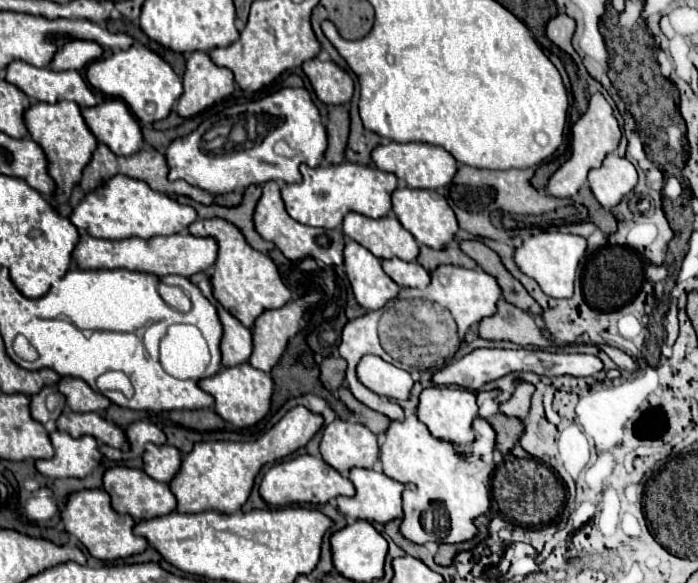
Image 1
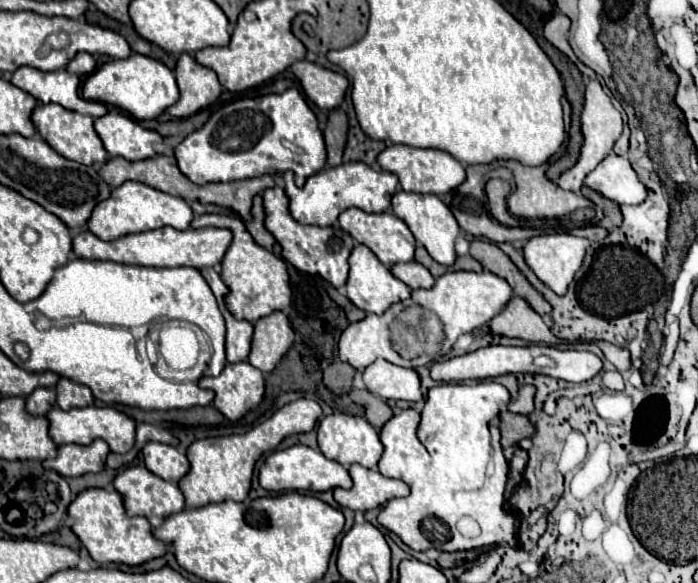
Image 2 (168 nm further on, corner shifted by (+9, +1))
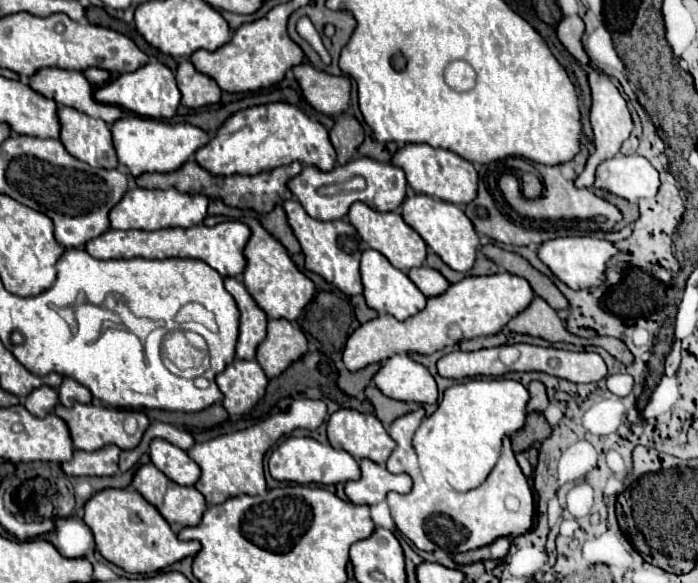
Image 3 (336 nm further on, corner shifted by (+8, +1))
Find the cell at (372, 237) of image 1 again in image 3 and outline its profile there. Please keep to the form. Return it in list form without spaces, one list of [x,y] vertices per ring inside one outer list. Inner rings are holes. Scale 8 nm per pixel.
[[[355,203],[349,209],[349,221],[353,223],[353,227],[357,227],[359,235],[365,239],[365,243],[379,251],[381,255],[385,255],[389,259],[389,263],[393,263],[393,267],[401,269],[401,271],[409,271],[413,267],[421,267],[425,263],[427,257],[427,243],[423,243],[423,239],[419,237],[417,231],[413,231],[399,213],[381,213],[371,209],[365,203]]]

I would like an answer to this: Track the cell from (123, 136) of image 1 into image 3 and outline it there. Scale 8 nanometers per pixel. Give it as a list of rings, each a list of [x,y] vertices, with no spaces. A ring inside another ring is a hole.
[[[125,115],[115,125],[111,125],[113,145],[131,177],[139,177],[143,173],[171,173],[181,169],[181,165],[195,155],[199,147],[209,141],[207,131],[189,125],[189,123],[165,123],[157,119],[141,119],[139,115]]]

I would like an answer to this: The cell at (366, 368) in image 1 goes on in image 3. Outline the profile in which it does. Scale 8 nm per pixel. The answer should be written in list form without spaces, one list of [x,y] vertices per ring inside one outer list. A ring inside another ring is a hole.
[[[393,355],[387,359],[373,381],[385,395],[397,401],[437,403],[439,397],[433,375],[409,355]]]

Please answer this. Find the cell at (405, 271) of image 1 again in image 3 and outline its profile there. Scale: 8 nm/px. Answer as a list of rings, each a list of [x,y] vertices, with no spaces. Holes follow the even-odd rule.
[[[423,265],[423,267],[417,267],[417,269],[411,269],[409,271],[409,279],[419,287],[419,291],[425,295],[425,297],[437,297],[437,295],[443,295],[447,289],[449,289],[449,281],[435,269]]]

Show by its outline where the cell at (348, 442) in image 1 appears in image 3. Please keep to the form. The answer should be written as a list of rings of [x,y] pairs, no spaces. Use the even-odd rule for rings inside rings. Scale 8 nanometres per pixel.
[[[337,409],[327,421],[327,437],[333,447],[349,451],[355,459],[371,459],[381,465],[395,449],[395,441],[389,437],[383,423],[373,413],[359,413],[355,409]]]

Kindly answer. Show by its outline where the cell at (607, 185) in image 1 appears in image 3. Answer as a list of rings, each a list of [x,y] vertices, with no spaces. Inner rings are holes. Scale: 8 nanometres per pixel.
[[[617,153],[613,159],[607,159],[597,167],[595,189],[607,189],[627,201],[655,197],[659,185],[657,169],[637,153]]]

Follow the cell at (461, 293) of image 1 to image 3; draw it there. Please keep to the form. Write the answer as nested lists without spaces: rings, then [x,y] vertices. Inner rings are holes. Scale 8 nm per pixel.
[[[501,271],[487,277],[465,277],[453,283],[447,293],[427,299],[427,307],[413,315],[413,319],[397,321],[393,315],[381,315],[367,321],[347,339],[343,351],[343,363],[349,371],[359,371],[371,363],[389,359],[393,353],[435,353],[447,345],[453,345],[449,337],[449,325],[459,325],[463,339],[497,335],[515,315],[519,315],[531,301],[535,293],[527,279],[513,273]]]

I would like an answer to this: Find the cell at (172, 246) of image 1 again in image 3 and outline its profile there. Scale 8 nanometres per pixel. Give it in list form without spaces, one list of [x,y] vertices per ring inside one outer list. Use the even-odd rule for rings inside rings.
[[[227,221],[219,223],[215,227],[207,225],[195,225],[189,229],[161,229],[161,231],[117,231],[109,229],[105,235],[99,235],[97,239],[91,239],[85,249],[95,259],[131,259],[131,257],[147,257],[147,259],[167,259],[167,257],[191,257],[201,259],[207,265],[211,265],[215,271],[219,271],[223,277],[237,277],[245,271],[247,259],[243,255],[243,249],[251,237],[251,229],[241,221]]]

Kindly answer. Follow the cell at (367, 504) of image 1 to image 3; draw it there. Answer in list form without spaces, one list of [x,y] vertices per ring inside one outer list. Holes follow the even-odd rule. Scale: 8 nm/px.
[[[361,459],[361,479],[349,481],[345,493],[351,503],[357,505],[375,505],[387,497],[389,491],[409,493],[413,481],[407,473],[389,473],[385,467],[373,463],[371,459]]]

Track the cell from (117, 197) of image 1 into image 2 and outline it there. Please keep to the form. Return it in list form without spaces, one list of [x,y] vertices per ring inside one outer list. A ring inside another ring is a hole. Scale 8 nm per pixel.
[[[126,181],[120,187],[112,189],[110,197],[100,201],[92,209],[92,215],[86,221],[86,227],[90,229],[90,233],[94,233],[102,241],[116,241],[128,233],[142,233],[142,231],[160,229],[160,227],[188,229],[192,217],[194,217],[192,209],[188,207],[184,199],[172,197],[168,193],[162,193],[158,189],[152,189],[136,181]]]

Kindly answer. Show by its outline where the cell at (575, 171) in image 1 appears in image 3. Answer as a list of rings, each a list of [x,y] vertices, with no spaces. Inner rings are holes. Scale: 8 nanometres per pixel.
[[[595,69],[589,71],[589,85],[591,85],[591,97],[593,97],[593,105],[591,105],[591,125],[593,125],[593,145],[595,151],[589,155],[587,165],[583,169],[583,173],[575,179],[577,187],[593,187],[595,181],[595,169],[601,161],[611,159],[619,153],[621,143],[631,135],[633,131],[633,119],[631,119],[631,111],[627,107],[625,97],[621,95],[621,91],[611,83],[611,79],[605,73],[599,73]]]

